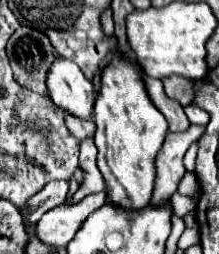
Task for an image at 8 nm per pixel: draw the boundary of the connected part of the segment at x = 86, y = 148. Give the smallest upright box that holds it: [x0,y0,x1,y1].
[67,137,105,203]

